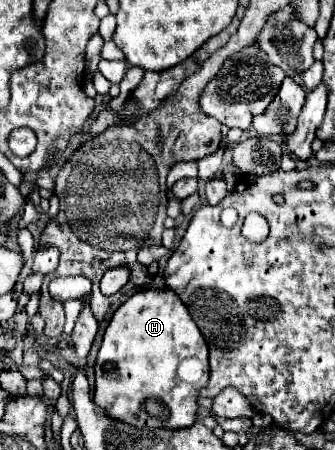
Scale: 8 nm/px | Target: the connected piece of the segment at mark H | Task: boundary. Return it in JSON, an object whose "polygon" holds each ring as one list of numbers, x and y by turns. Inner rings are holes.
{"polygon":[[142,289,134,293,126,303,122,303,116,313,112,315,102,347,98,351,96,359,96,385,94,385,94,401,100,407,106,407,108,415,114,419,120,419,124,423,136,425,136,427,164,427,164,429,180,429,190,427,196,421,196,409,198,409,198,391,208,381,208,345,198,329,198,325,192,321,186,305,180,301,180,297,170,289],[196,357,206,367,204,375,198,383,184,383,178,379,178,365,182,359]]}

